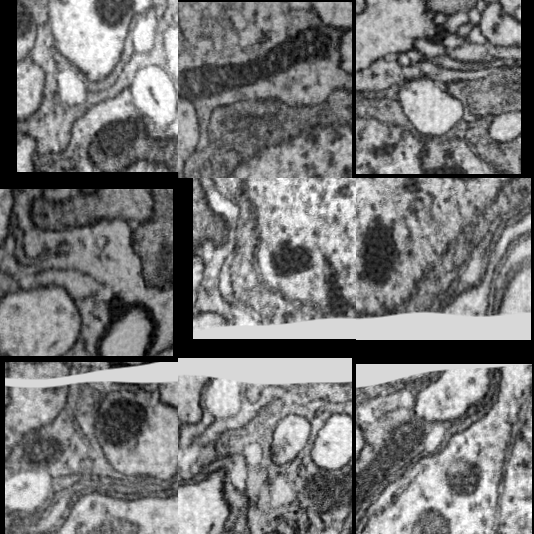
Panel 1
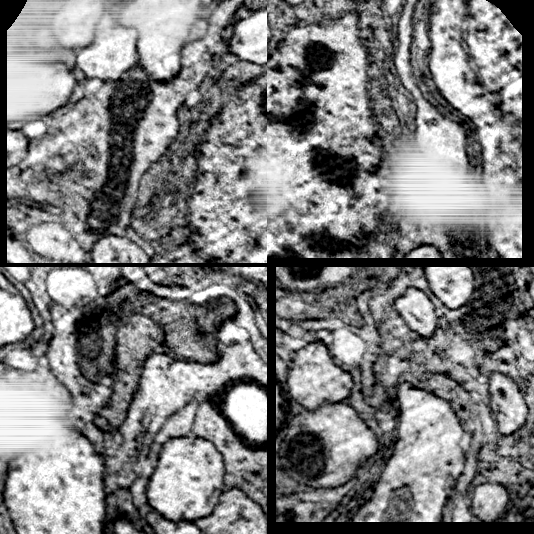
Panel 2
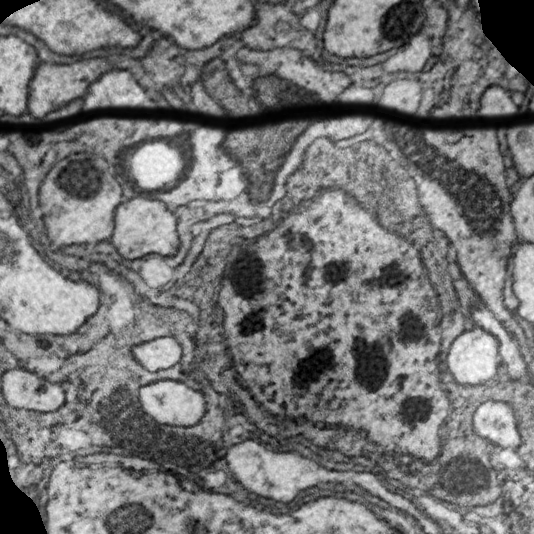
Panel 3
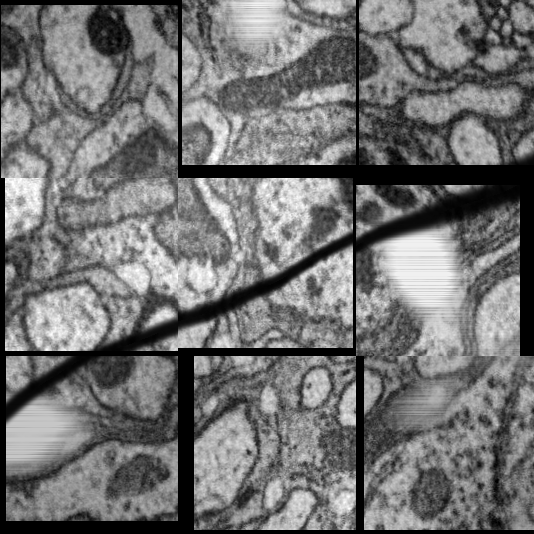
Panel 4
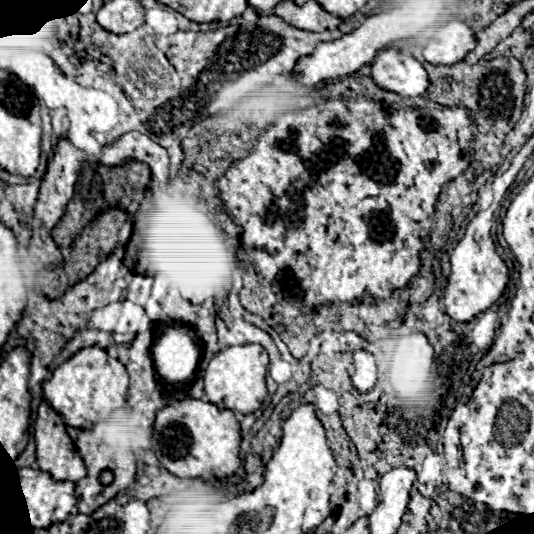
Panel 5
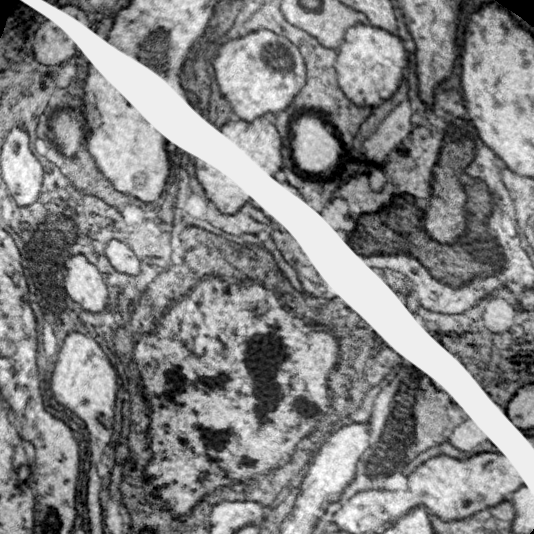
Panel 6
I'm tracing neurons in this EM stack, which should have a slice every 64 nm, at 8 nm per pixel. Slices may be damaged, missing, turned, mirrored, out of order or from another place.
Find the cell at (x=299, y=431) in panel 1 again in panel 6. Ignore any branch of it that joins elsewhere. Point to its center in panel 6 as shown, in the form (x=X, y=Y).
(x=118, y=253)

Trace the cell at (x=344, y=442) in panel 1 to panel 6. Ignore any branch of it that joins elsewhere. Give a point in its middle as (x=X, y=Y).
(x=84, y=286)

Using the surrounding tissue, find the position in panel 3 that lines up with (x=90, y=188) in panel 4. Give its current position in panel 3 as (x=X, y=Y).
(x=254, y=79)

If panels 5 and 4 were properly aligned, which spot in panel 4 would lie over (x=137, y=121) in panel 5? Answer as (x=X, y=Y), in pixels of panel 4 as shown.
(x=217, y=84)

